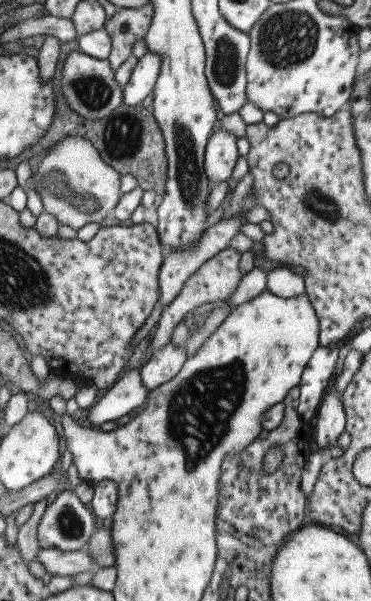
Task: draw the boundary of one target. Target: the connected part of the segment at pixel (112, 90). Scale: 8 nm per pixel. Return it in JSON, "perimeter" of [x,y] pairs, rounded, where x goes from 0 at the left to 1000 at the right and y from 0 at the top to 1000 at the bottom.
{"perimeter":[[[213,82],[194,83],[173,97],[162,126],[151,128],[151,150],[189,181],[226,196],[275,198],[332,171],[332,148],[310,135],[296,101],[253,97]]]}

